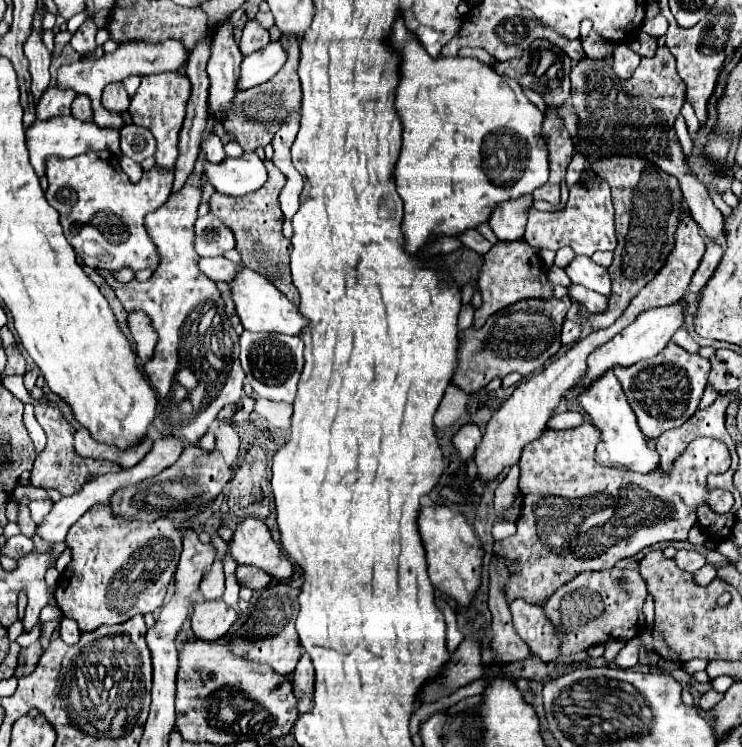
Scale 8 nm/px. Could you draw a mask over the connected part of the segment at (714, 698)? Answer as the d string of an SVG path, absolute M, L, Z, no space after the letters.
M710 689L710 691L706 691L706 693L700 697L700 707L702 707L704 711L710 711L710 707L714 707L720 699L722 699L722 693Z

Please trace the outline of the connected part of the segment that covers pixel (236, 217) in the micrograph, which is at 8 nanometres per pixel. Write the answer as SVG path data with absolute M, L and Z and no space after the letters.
M265 159L264 164L269 178L258 191L254 191L250 195L242 195L242 197L214 193L210 199L210 213L218 215L234 231L236 251L242 255L242 265L266 275L266 279L270 279L270 283L278 291L282 291L290 301L300 303L300 295L298 295L296 287L292 285L292 277L290 277L290 267L288 267L288 263L290 263L290 239L286 239L282 235L284 217L280 211L278 200L280 191L286 183L286 177L283 179L283 174L272 160Z

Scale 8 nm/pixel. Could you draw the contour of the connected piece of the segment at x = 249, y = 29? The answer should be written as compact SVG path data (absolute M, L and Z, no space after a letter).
M252 19L252 21L248 21L248 23L244 25L238 47L240 47L242 55L250 55L250 53L262 49L268 41L270 41L268 29L264 29L256 19Z

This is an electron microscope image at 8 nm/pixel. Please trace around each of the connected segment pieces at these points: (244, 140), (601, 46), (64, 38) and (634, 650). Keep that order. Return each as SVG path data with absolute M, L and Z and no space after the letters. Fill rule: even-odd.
M296 35L280 37L280 43L286 47L286 53L288 53L288 61L282 67L282 71L278 71L278 75L274 75L274 79L270 79L270 81L266 81L254 89L238 91L236 115L232 115L224 121L226 131L230 131L238 139L238 143L242 145L244 151L254 151L258 147L268 145L274 137L274 131L280 128L280 119L286 117L288 113L300 111L302 92L300 79L296 73L298 59L300 59L300 43L298 43ZM254 97L262 97L262 99L254 99ZM264 97L268 97L268 99L264 99Z
M592 31L588 37L580 37L580 41L582 41L582 49L584 49L584 53L590 57L590 59L604 59L604 57L608 57L610 53L612 53L612 49L614 49L614 43L610 43L610 41L602 41L602 39L598 39L600 35L596 33L596 31Z
M66 30L64 32L59 32L54 38L54 50L52 52L53 57L58 57L62 52L62 49L69 44L71 40L71 33Z
M636 637L634 641L628 641L626 645L624 645L624 649L618 653L618 657L616 657L616 663L618 663L618 667L622 667L622 669L632 669L636 663L638 663L638 645L640 645L640 639Z

